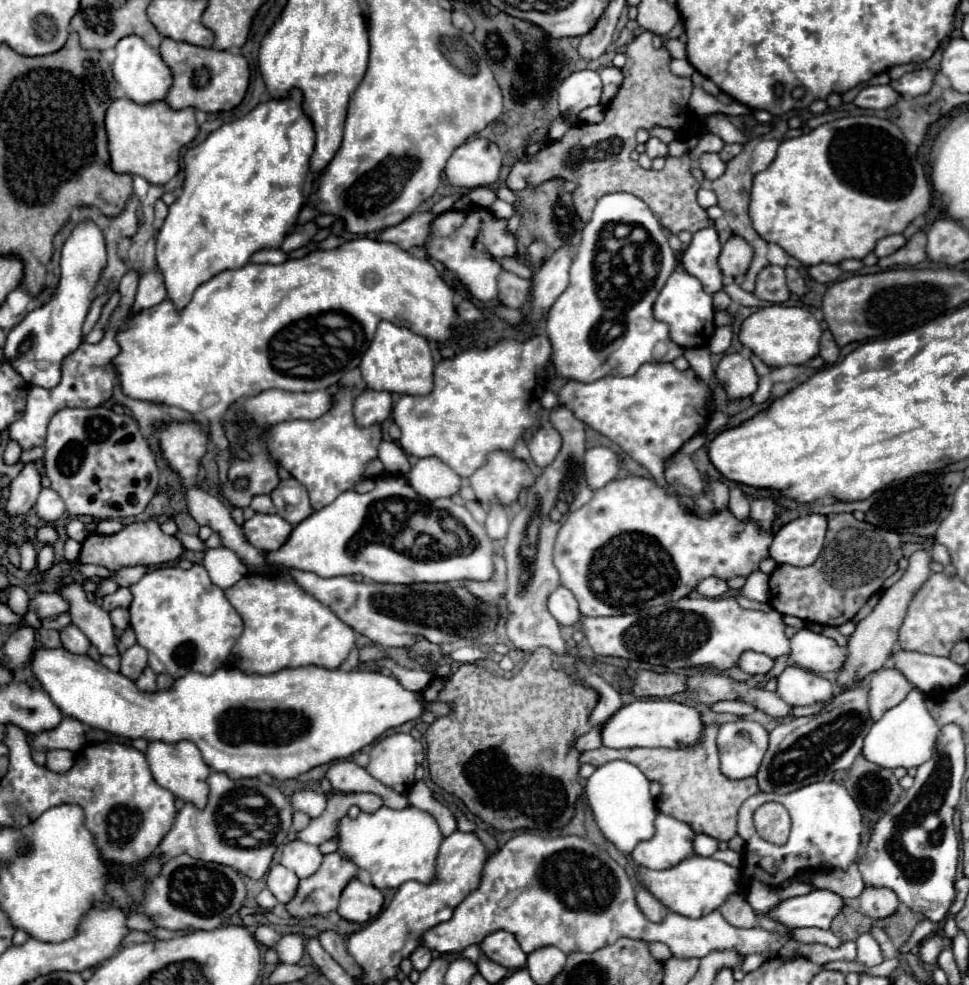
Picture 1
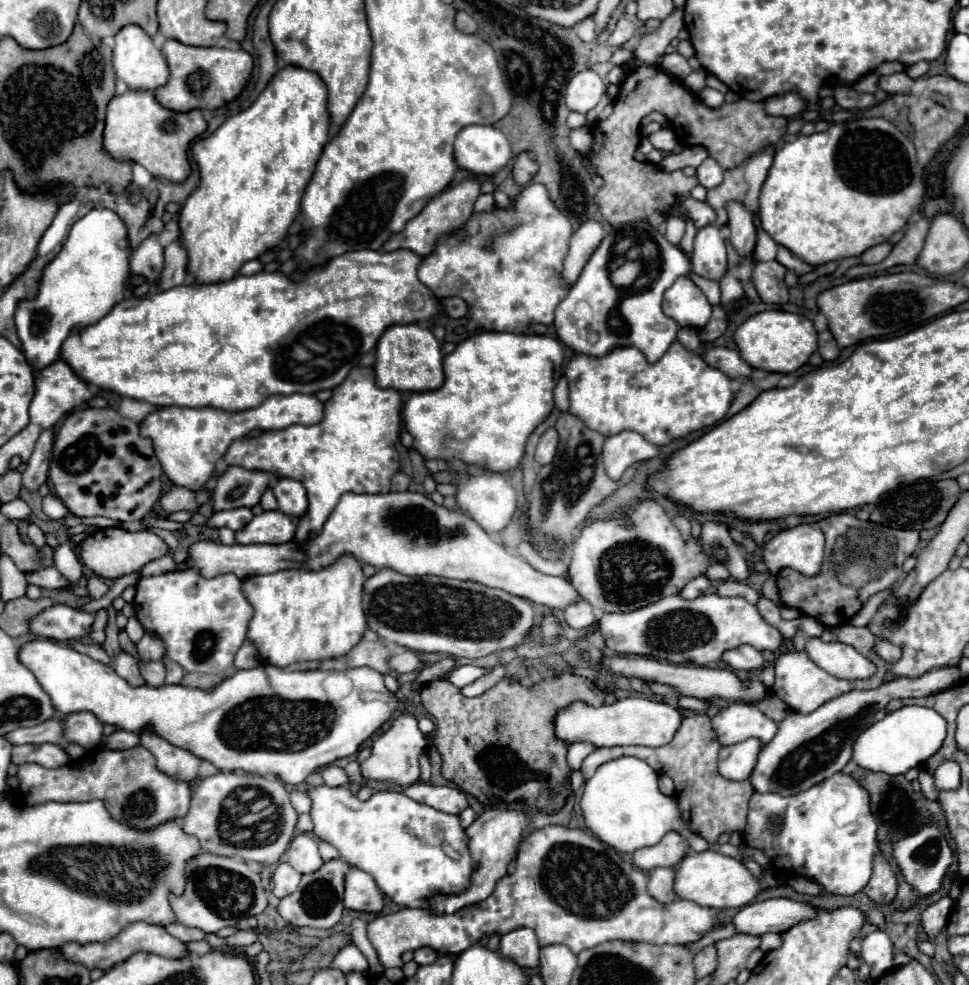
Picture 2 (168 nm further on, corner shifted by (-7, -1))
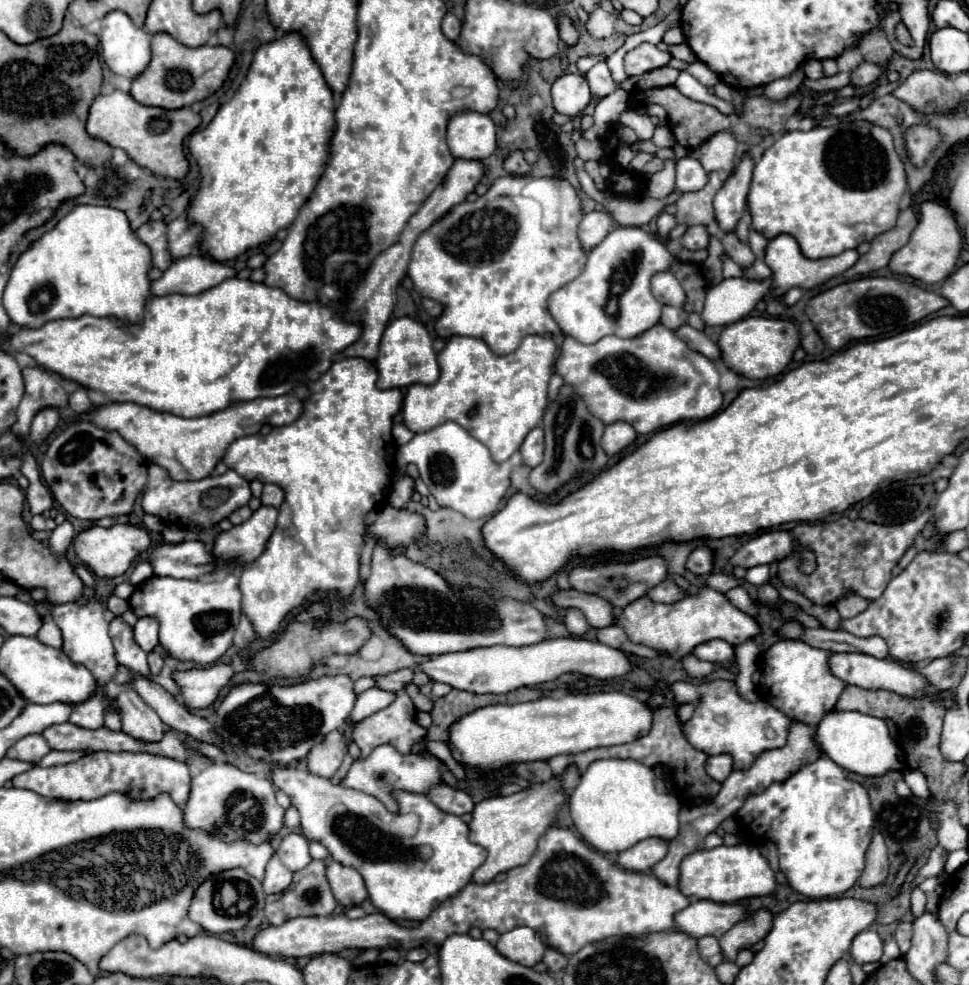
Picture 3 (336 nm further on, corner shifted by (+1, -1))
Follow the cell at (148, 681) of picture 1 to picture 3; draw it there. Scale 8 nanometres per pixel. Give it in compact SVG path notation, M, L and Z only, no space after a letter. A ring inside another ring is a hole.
M116 616L110 622L110 636L116 648L116 660L118 664L130 668L136 674L148 676L148 662L146 662L146 652L136 644L134 640L134 630L130 624L126 624L120 616Z

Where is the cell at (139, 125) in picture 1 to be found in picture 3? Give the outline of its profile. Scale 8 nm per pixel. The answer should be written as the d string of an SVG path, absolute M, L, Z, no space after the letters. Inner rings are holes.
M114 90L112 94L98 96L88 114L88 134L96 136L110 146L118 146L126 150L126 154L140 164L142 168L148 168L152 174L168 176L174 180L182 180L190 166L184 156L184 138L192 134L200 126L200 116L192 108L178 108L178 110L164 110L164 108L152 108L144 104L136 104L128 92Z

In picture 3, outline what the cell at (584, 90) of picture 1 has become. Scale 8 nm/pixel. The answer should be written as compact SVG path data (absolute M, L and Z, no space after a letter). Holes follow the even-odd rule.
M564 74L552 84L554 110L566 116L576 116L590 102L588 82L582 74Z

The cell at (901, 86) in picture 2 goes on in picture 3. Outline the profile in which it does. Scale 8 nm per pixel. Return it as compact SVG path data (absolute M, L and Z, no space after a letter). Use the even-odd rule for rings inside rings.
M862 62L858 64L854 70L852 70L852 76L850 76L850 84L854 86L870 86L874 84L876 80L880 80L882 76L882 68L876 66L876 64L870 64L870 62Z

